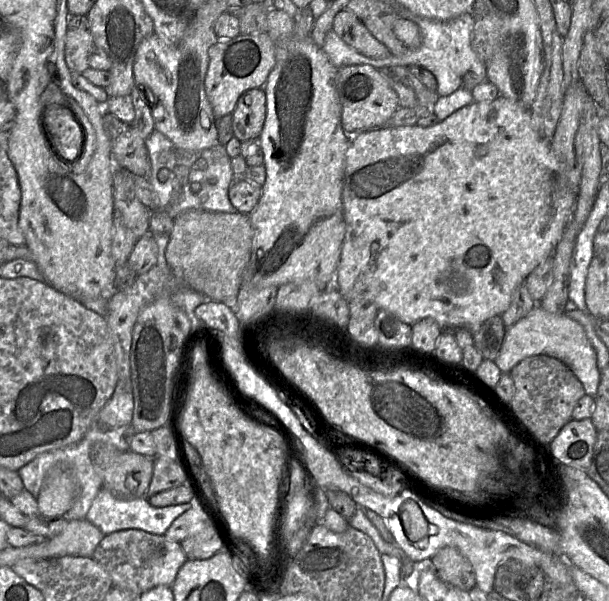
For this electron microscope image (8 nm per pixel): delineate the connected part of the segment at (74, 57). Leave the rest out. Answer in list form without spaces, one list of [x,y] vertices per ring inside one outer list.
[[[68,28],[65,37],[65,61],[69,69],[81,74],[90,67],[89,58],[95,47],[88,29]]]

